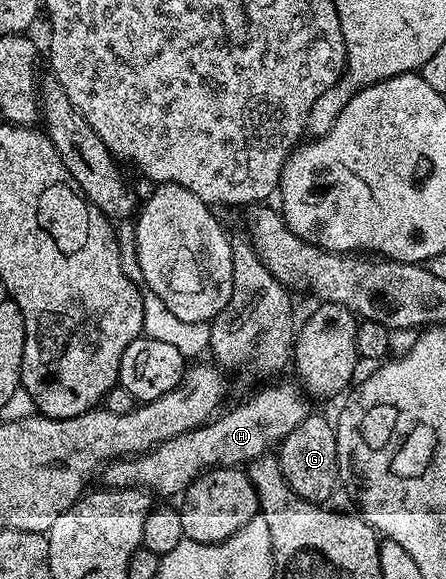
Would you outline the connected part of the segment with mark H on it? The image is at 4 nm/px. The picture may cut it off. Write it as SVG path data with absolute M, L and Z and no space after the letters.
M279 381L253 394L244 405L229 410L224 417L216 416L195 429L162 441L148 453L108 461L101 470L102 484L109 489L141 489L171 497L174 493L175 496L183 494L208 469L243 467L270 454L283 437L309 415L308 394L291 381Z

